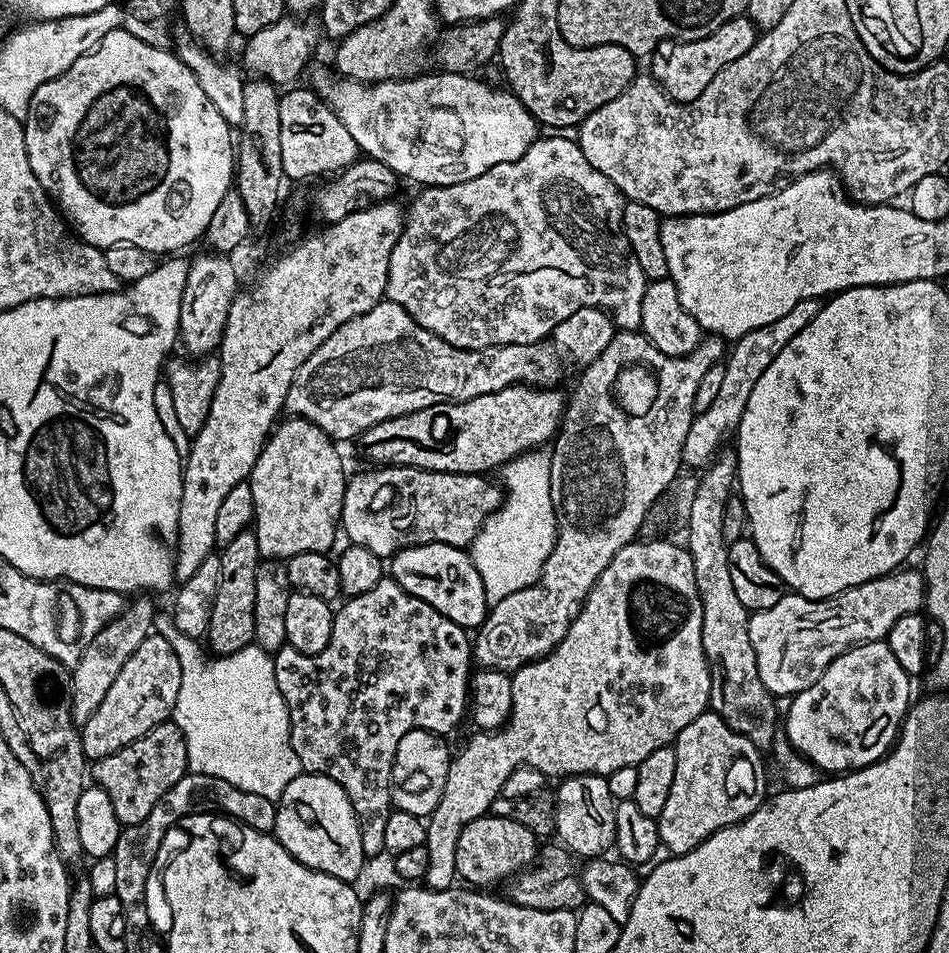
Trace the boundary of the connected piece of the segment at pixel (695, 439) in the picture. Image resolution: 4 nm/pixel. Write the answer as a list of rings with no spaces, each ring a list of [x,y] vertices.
[[[820,300],[798,302],[798,306],[794,306],[786,314],[782,314],[782,318],[778,318],[778,322],[770,322],[770,326],[750,330],[750,334],[746,334],[741,340],[737,340],[731,345],[730,351],[723,361],[726,374],[722,378],[722,386],[718,390],[718,395],[714,397],[714,402],[710,402],[710,406],[706,406],[706,410],[693,415],[690,434],[686,434],[686,446],[682,446],[682,461],[687,467],[689,464],[692,468],[703,470],[716,459],[716,453],[725,447],[727,440],[724,439],[727,436],[729,439],[740,425],[742,410],[746,410],[746,402],[754,391],[758,378],[762,378],[766,366],[770,366],[770,362],[774,362],[774,358],[782,350],[782,346],[786,346],[786,342],[790,342],[790,338],[794,338],[794,334],[798,334],[798,330],[806,330],[806,326],[810,326],[814,314],[818,314],[820,305]]]

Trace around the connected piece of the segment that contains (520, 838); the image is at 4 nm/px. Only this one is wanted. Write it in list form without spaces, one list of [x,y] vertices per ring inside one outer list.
[[[489,814],[470,822],[464,827],[462,837],[463,883],[480,890],[488,890],[491,889],[488,888],[491,884],[500,884],[503,880],[511,881],[537,859],[536,839],[537,833],[531,832],[527,824],[519,824],[507,814]]]

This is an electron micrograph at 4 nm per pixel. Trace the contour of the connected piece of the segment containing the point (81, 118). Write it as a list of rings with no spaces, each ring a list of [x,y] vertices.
[[[123,26],[110,30],[91,52],[87,52],[66,74],[46,82],[46,86],[38,86],[34,90],[32,104],[28,108],[26,118],[22,121],[26,134],[26,154],[30,154],[30,170],[34,170],[34,178],[42,182],[53,204],[65,217],[70,219],[75,235],[86,244],[92,244],[101,250],[115,244],[142,246],[142,250],[153,254],[180,254],[183,248],[188,248],[196,239],[203,237],[210,226],[210,218],[214,218],[214,210],[218,210],[222,198],[234,184],[234,132],[218,114],[214,102],[206,98],[202,86],[198,86],[198,78],[185,64],[177,59],[175,53],[168,48],[155,48],[142,38],[134,38]]]

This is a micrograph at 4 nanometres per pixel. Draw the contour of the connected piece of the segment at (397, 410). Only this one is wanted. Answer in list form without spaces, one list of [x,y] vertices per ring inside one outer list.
[[[385,298],[366,310],[366,314],[350,318],[350,322],[338,326],[338,330],[334,330],[334,334],[330,334],[330,338],[326,338],[322,346],[318,346],[318,350],[314,350],[314,354],[302,362],[298,374],[294,374],[294,382],[290,382],[284,412],[289,417],[312,422],[337,442],[355,441],[378,422],[410,414],[426,406],[461,404],[470,398],[482,398],[482,394],[494,394],[515,384],[556,388],[560,380],[560,367],[556,349],[548,342],[507,344],[478,350],[455,348],[430,334],[430,330],[418,326],[418,322],[414,322],[406,310],[402,310],[402,306]]]

